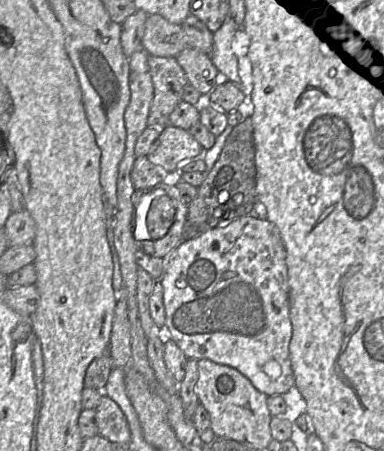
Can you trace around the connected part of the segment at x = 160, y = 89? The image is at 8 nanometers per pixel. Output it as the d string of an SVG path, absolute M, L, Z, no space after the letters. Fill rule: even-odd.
M149 55L148 66L154 87L154 96L147 119L148 127L164 128L169 125L169 118L175 107L182 101L184 87L188 84L184 70L174 57Z

